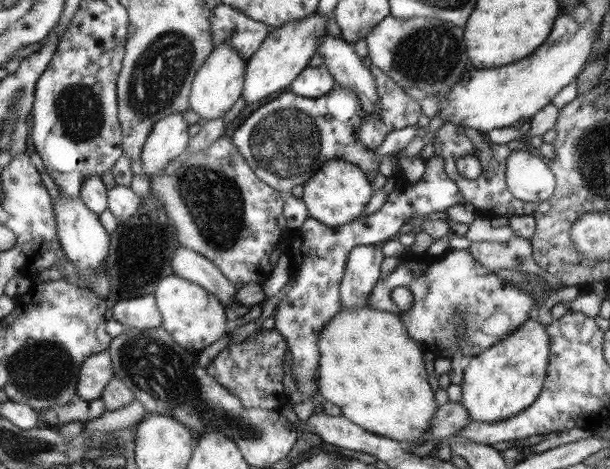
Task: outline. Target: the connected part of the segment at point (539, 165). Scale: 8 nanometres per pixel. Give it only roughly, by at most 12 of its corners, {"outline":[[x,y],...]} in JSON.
{"outline":[[523,149],[508,156],[505,180],[528,203],[550,199],[556,175]]}

